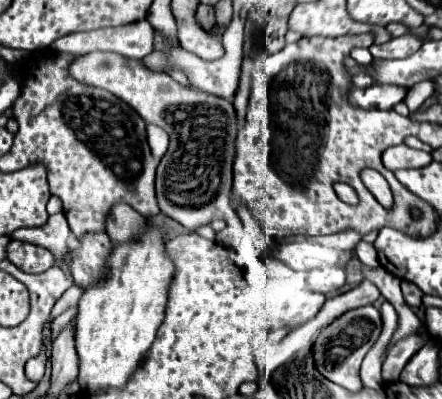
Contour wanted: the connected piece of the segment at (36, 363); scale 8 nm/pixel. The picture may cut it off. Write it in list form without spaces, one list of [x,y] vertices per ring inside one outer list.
[[[44,340],[40,354],[26,362],[26,376],[28,376],[28,380],[32,380],[32,382],[40,382],[42,380],[44,368],[46,368],[46,350],[48,350],[48,346],[46,346],[46,340]]]

